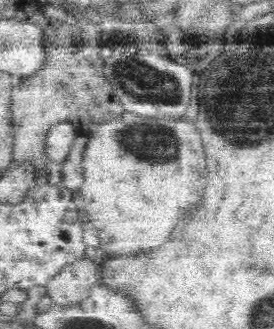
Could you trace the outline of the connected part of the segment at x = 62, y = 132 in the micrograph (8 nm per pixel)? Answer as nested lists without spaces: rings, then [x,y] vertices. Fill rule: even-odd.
[[[63,121],[48,130],[45,140],[45,153],[50,162],[62,164],[68,156],[68,152],[74,138],[81,133],[79,126],[69,121]]]

